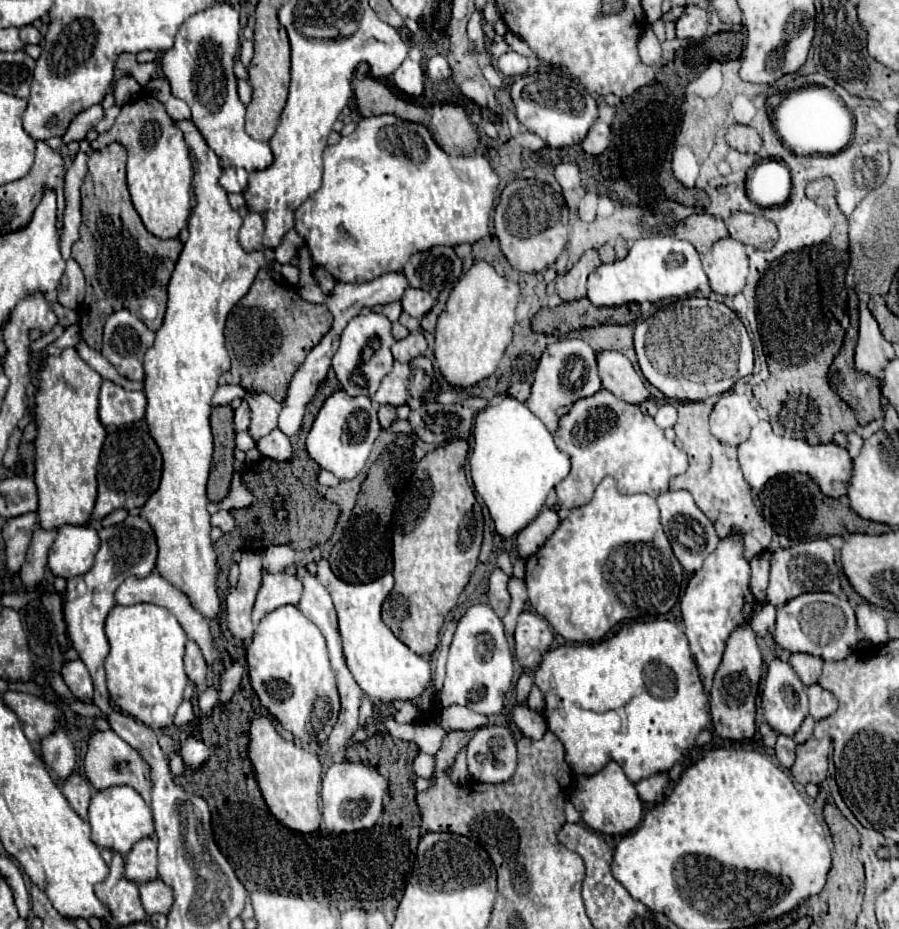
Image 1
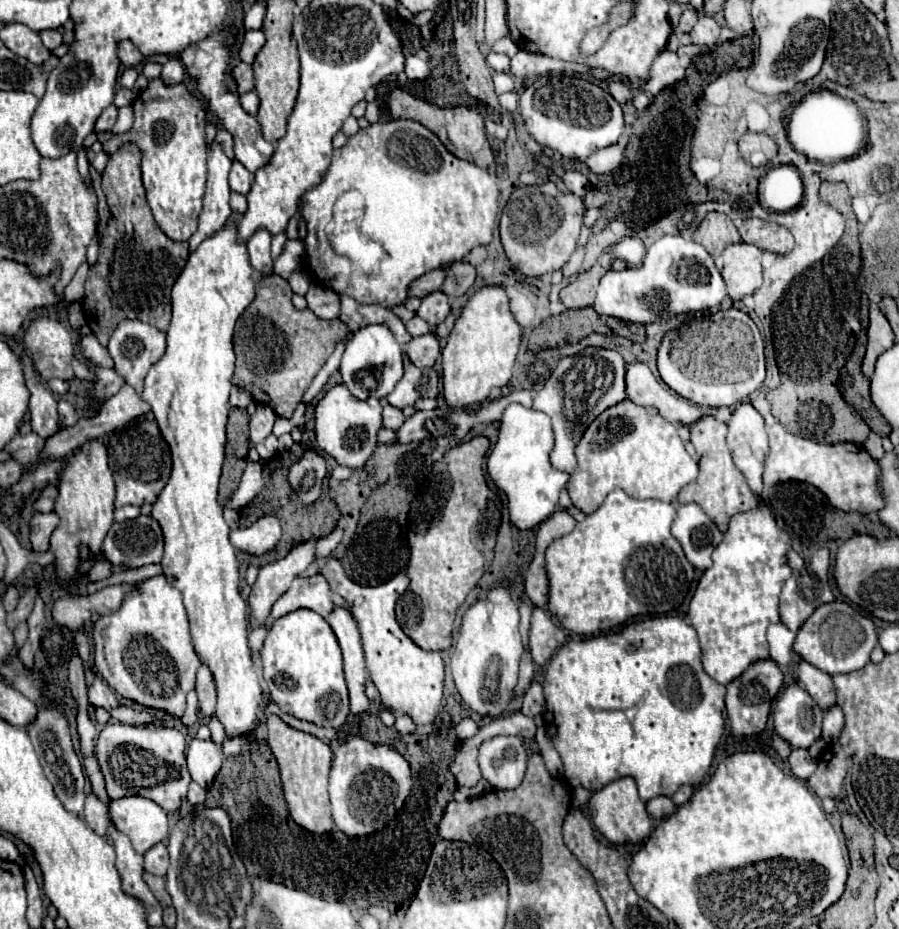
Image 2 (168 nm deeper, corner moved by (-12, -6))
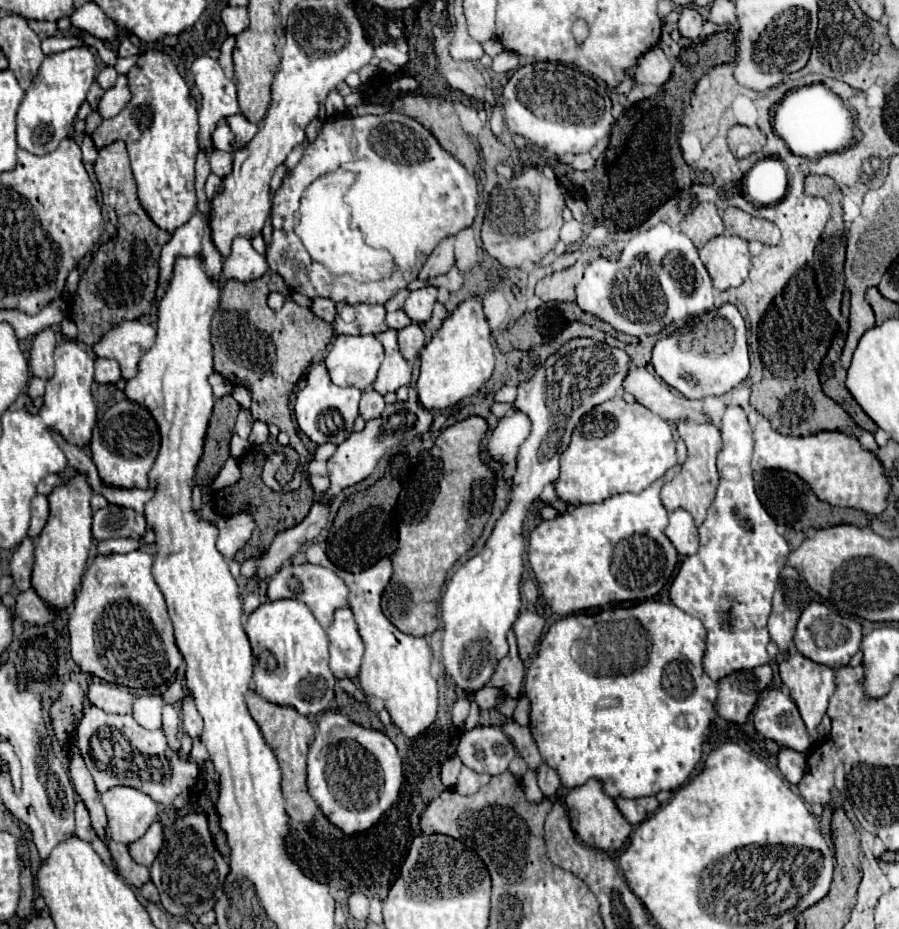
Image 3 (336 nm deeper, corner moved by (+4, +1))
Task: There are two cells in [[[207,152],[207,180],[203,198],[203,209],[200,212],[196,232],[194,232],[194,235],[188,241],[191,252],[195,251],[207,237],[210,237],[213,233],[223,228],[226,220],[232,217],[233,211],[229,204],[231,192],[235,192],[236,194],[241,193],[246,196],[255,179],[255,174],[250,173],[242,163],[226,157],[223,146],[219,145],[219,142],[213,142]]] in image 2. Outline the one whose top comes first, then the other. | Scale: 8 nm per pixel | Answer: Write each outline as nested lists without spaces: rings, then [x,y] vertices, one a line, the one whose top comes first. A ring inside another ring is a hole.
[[[213,142],[207,152],[207,180],[203,209],[200,212],[196,232],[188,241],[191,252],[195,251],[207,237],[223,228],[226,220],[233,214],[229,204],[231,189],[228,185],[233,160],[226,157],[219,142]]]
[[[233,160],[228,178],[228,185],[231,192],[236,194],[241,193],[246,196],[252,187],[252,182],[255,179],[255,174],[250,173],[242,163]]]

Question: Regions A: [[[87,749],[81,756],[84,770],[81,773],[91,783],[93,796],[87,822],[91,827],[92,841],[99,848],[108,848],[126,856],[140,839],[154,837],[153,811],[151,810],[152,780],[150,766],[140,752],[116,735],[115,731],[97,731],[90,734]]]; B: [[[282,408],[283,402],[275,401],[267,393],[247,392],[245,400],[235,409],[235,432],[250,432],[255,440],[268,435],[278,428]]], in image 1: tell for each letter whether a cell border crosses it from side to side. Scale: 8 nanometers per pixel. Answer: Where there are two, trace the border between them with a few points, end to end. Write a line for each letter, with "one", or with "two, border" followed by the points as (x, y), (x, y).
A: two, border (94, 791), (108, 786), (129, 785), (149, 804)
B: two, border (245, 400), (250, 411), (249, 431)

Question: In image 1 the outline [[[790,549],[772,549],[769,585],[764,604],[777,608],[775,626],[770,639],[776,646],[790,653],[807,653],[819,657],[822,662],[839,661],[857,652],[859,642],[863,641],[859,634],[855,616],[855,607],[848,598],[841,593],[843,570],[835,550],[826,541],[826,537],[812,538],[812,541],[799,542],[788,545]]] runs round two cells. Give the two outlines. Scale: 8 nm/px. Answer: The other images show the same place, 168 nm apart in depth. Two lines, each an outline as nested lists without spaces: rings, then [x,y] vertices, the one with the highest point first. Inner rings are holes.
[[[826,537],[812,538],[812,541],[799,542],[788,545],[790,549],[772,549],[771,570],[769,573],[769,585],[764,604],[773,605],[780,608],[809,592],[827,592],[841,596],[841,581],[843,570],[835,550],[826,541]]]
[[[809,592],[787,601],[783,607],[777,608],[775,626],[770,634],[770,639],[776,646],[790,653],[807,653],[819,657],[822,662],[839,661],[848,658],[857,652],[859,642],[863,641],[859,634],[855,616],[855,607],[844,595],[838,596],[827,592]]]

